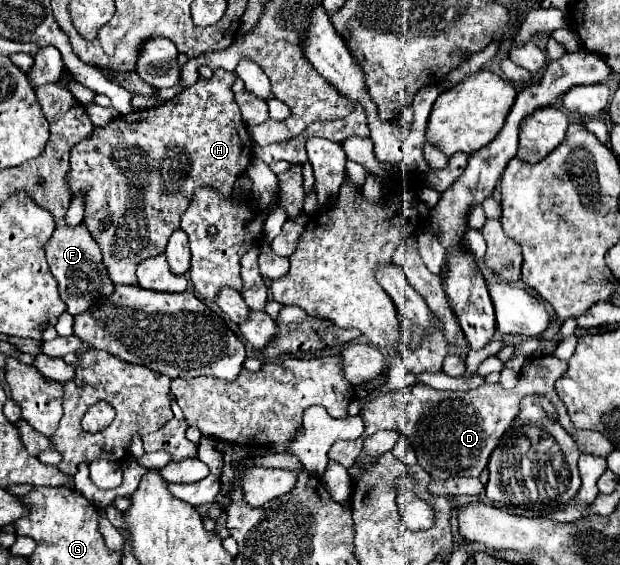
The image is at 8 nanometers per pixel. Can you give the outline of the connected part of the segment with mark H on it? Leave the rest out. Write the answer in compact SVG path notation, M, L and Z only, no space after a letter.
M216 70L212 78L200 78L194 86L182 90L172 100L154 108L136 110L126 116L116 116L106 126L94 126L90 140L78 142L70 152L70 194L84 200L84 224L98 240L104 256L104 266L110 280L116 284L136 284L136 266L148 256L162 254L168 238L180 228L182 212L186 212L194 192L202 186L232 194L232 186L240 174L246 172L254 158L254 142L250 140L248 126L240 118L238 104L234 102L232 84L236 74Z

